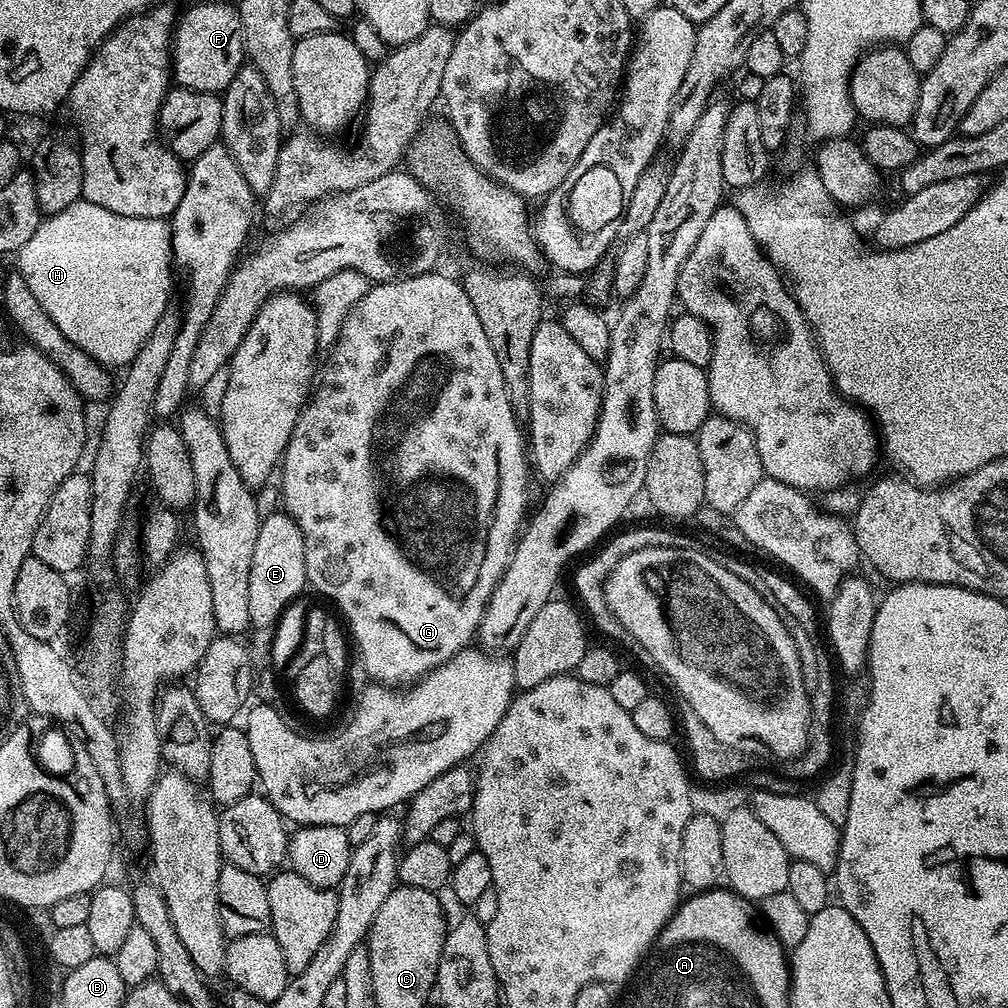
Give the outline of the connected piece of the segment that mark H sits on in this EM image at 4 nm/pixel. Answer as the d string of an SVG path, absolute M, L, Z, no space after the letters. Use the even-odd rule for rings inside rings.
M81 198L66 206L66 210L41 219L30 242L20 248L18 259L20 276L26 278L30 294L38 298L38 306L54 318L54 326L58 326L74 346L86 350L86 354L105 366L129 364L170 302L174 255L172 229L167 219L114 214Z

